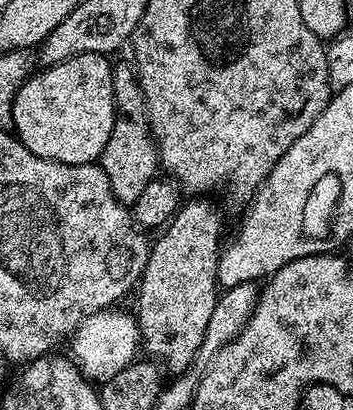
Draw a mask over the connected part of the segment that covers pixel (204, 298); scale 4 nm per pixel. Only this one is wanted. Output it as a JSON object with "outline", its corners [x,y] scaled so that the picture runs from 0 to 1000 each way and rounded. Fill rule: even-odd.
{"outline":[[[595,483],[533,485],[541,488],[527,488],[470,546],[465,573],[425,595],[416,644],[388,693],[394,741],[377,751],[402,854],[416,854],[436,883],[484,910],[516,910],[555,883],[581,793],[592,793],[603,744],[626,717],[620,615],[635,580],[632,534],[586,488]]]}

